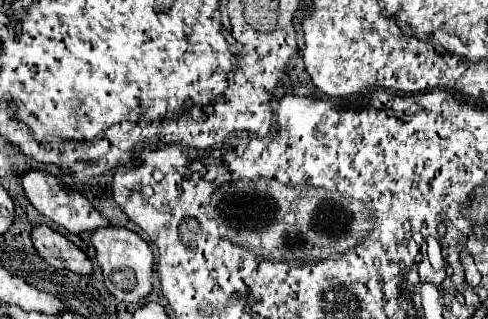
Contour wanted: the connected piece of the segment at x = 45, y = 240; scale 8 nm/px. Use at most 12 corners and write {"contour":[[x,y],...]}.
{"contour":[[48,225],[32,227],[32,245],[56,269],[92,273],[82,249]]}

